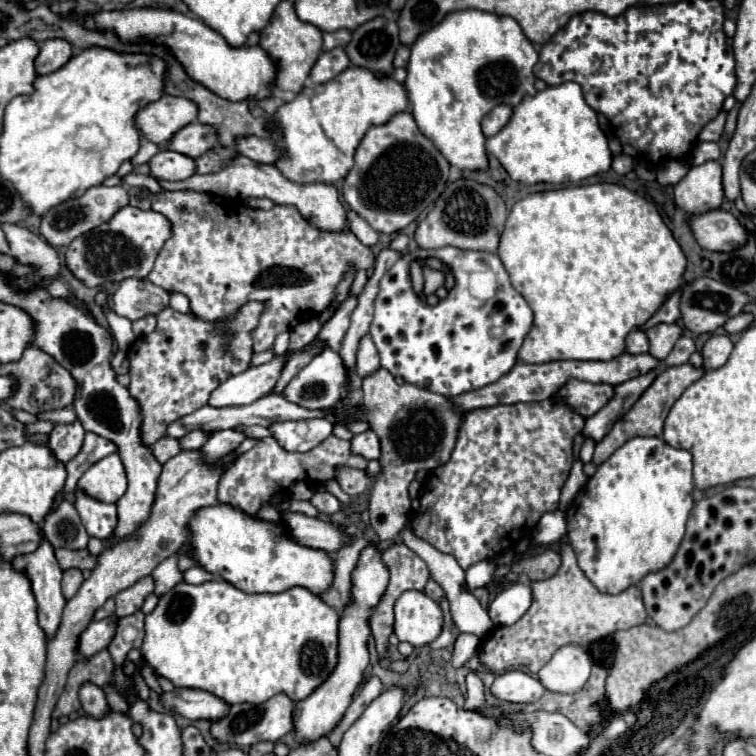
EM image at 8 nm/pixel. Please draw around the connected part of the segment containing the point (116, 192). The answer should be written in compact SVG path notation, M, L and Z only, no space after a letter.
M105 185L91 187L91 189L85 191L83 197L63 201L63 203L55 205L53 209L49 209L43 215L43 221L41 221L41 235L53 247L69 245L79 235L83 235L83 233L99 227L103 221L109 221L125 205L129 205L129 195L127 195L127 189L123 185L117 185L117 187L105 187Z

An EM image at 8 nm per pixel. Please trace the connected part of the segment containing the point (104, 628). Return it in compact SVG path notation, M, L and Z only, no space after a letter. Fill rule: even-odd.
M113 615L101 621L91 621L89 627L83 631L83 635L79 637L79 653L91 657L107 649L107 645L115 637L115 629L117 629L117 617Z

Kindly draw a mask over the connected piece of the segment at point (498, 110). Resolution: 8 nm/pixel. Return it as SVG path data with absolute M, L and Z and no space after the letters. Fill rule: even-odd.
M497 105L489 115L485 115L485 119L481 121L481 127L483 127L483 133L487 137L493 137L503 125L507 125L509 117L511 117L511 107L509 105Z

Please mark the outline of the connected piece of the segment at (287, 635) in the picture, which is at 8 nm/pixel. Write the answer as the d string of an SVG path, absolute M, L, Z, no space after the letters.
M221 579L207 581L207 583L201 583L201 585L179 583L179 585L175 585L175 589L171 589L171 593L163 595L159 599L159 605L155 607L155 611L145 617L145 639L143 639L141 651L143 651L145 661L155 669L155 673L167 677L175 687L203 689L203 691L209 691L215 697L223 699L229 705L235 705L235 703L259 705L267 699L271 699L277 693L285 693L291 701L301 701L301 699L309 697L331 675L331 671L337 665L337 625L339 625L337 619L339 619L337 611L333 607L329 607L319 595L311 593L305 587L293 587L293 589L287 589L283 593L255 593L255 595L249 595L249 593L243 593L241 589L237 589L231 583L221 581Z

